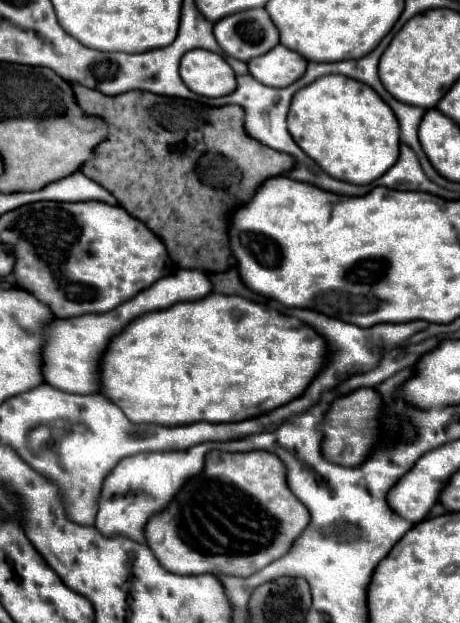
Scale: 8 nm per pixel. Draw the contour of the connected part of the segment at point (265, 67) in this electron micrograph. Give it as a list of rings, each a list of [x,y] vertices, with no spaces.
[[[282,44],[274,46],[268,54],[260,58],[252,58],[252,62],[248,62],[250,74],[258,82],[272,88],[290,86],[304,74],[306,66],[308,62],[300,54],[296,54],[294,50],[288,50]]]

